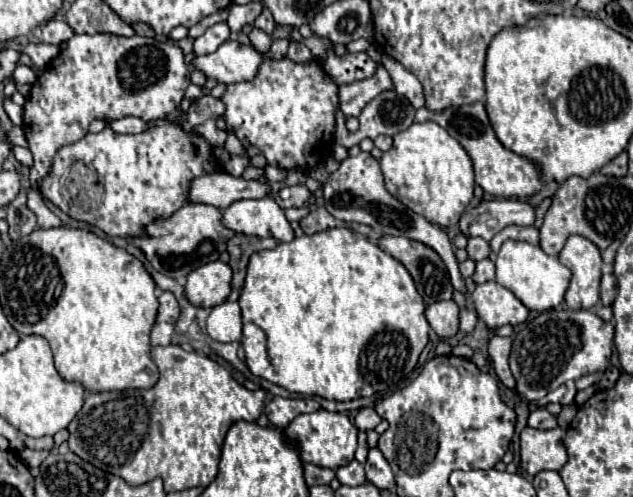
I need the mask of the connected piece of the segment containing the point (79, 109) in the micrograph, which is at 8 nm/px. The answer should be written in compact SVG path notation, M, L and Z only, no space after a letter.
M74 34L68 40L68 46L44 68L42 76L34 82L30 90L30 98L24 106L24 134L28 140L28 148L34 154L34 164L30 168L30 186L38 188L42 178L50 174L50 166L58 148L66 144L74 144L88 134L88 126L92 120L120 120L126 116L138 116L144 120L158 120L172 116L184 92L190 84L190 68L184 62L184 54L172 42L156 42L154 38L144 36L116 36L116 34Z

